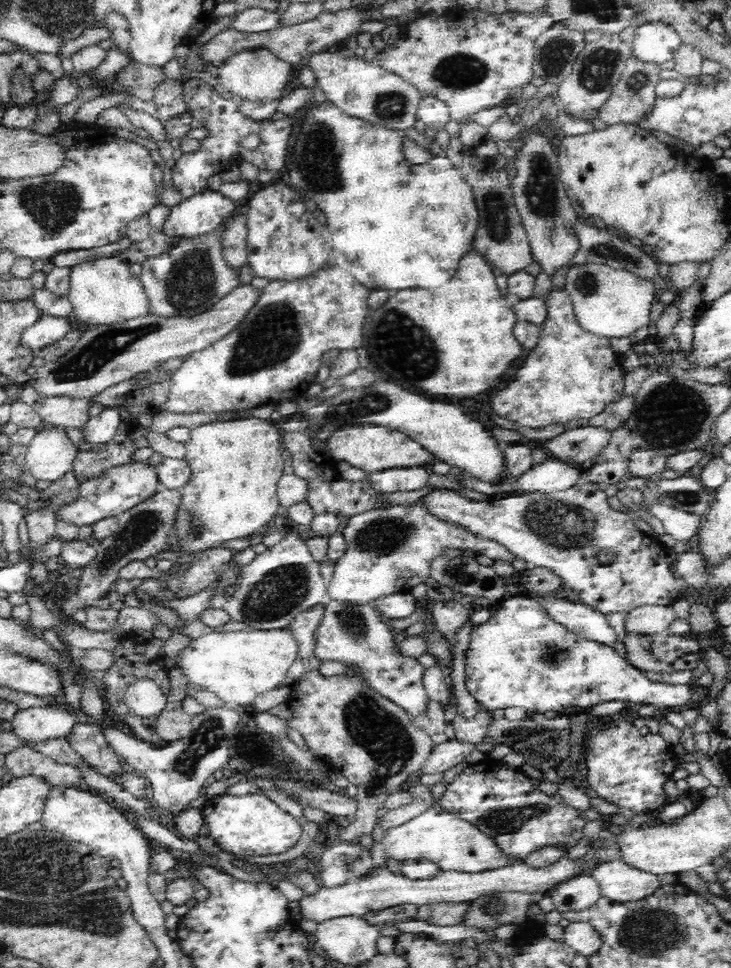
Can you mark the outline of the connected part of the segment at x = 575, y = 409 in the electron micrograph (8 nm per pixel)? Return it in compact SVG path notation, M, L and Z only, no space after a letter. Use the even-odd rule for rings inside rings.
M552 287L548 294L539 297L547 306L547 317L539 324L538 344L526 356L522 370L516 374L516 382L494 394L494 412L516 425L532 429L565 425L573 419L590 420L624 396L624 367L609 338L590 334L576 322L568 292Z

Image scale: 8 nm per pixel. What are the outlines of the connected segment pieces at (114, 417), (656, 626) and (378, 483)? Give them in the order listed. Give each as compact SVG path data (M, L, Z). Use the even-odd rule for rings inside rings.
M121 406L103 409L98 416L92 416L81 430L86 442L108 444L123 424L124 413Z
M671 604L646 605L625 614L625 629L642 634L659 633L672 626L676 618L678 616Z
M390 468L386 471L367 474L372 487L380 492L412 492L424 488L428 482L430 468Z

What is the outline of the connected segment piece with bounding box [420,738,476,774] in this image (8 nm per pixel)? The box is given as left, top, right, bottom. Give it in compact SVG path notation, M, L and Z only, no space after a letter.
M449 739L440 744L434 744L432 752L424 761L420 772L422 774L438 774L446 772L476 750L474 744L460 742L458 739Z

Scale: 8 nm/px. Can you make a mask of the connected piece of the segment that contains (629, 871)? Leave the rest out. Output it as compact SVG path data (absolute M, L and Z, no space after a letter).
M619 860L604 861L589 872L600 887L602 899L612 903L632 903L648 899L661 887L658 877L628 867Z

